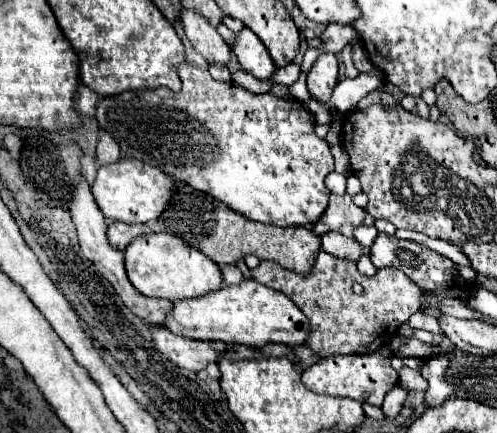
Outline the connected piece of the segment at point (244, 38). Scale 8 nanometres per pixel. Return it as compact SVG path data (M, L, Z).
M249 28L235 34L231 50L235 52L241 68L259 80L267 80L277 70L263 42Z

